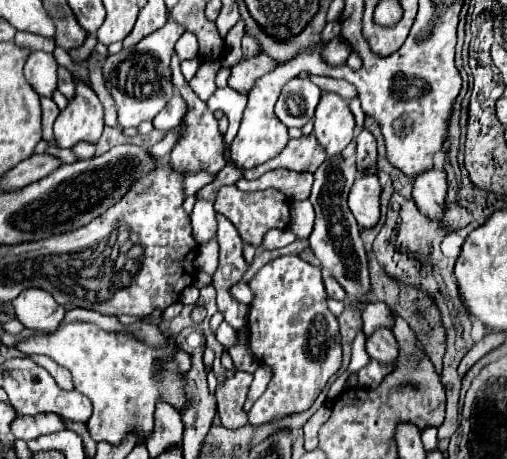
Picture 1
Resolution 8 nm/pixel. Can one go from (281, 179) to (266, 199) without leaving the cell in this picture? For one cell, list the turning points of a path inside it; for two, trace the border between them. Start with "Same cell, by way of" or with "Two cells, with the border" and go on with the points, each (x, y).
Two cells, with the border (236, 185), (242, 191), (253, 192), (266, 190), (267, 188), (276, 188), (277, 190), (283, 192), (285, 196), (288, 196), (292, 201)

